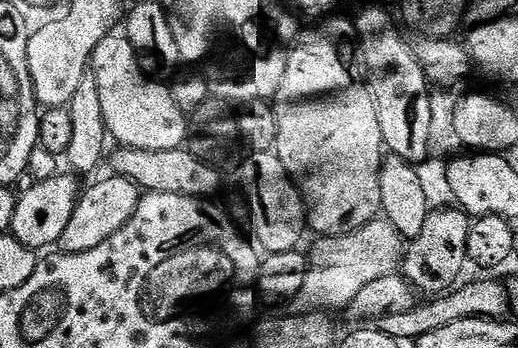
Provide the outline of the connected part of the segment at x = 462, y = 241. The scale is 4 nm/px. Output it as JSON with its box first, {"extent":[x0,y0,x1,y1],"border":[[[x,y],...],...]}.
{"extent":[402,208,472,295],"border":[[[433,208],[429,212],[421,234],[411,238],[402,258],[402,276],[411,283],[413,289],[421,294],[428,293],[424,295],[443,295],[449,292],[459,282],[456,280],[459,279],[464,265],[469,264],[466,235],[470,231],[472,221],[463,209],[451,208]]]}

